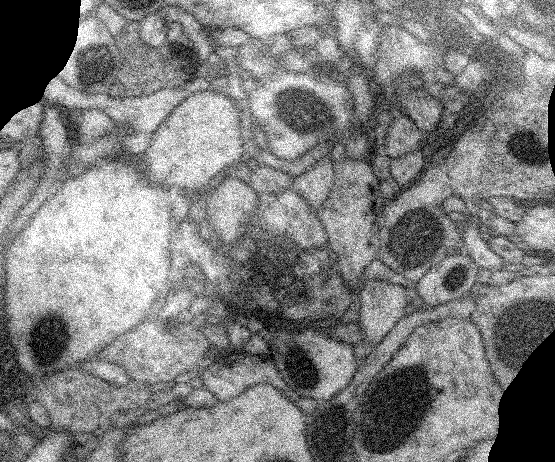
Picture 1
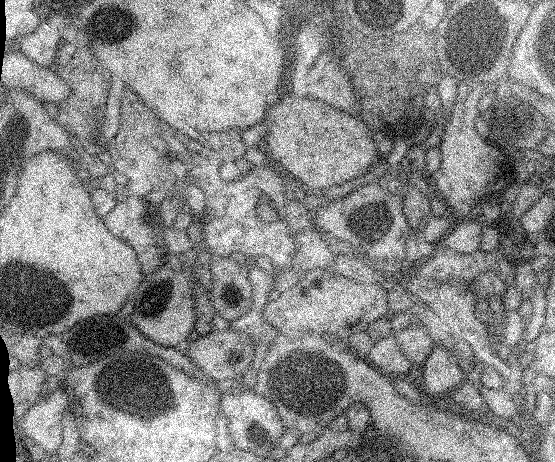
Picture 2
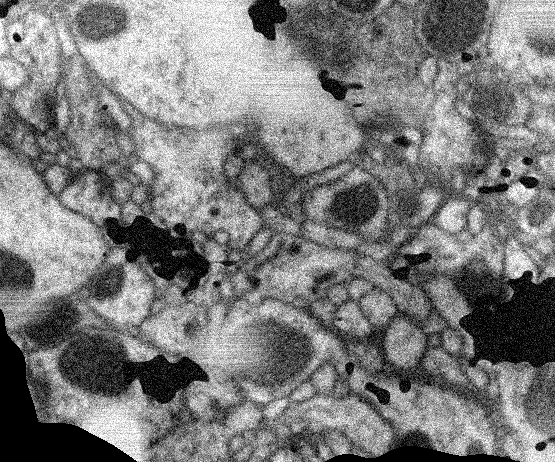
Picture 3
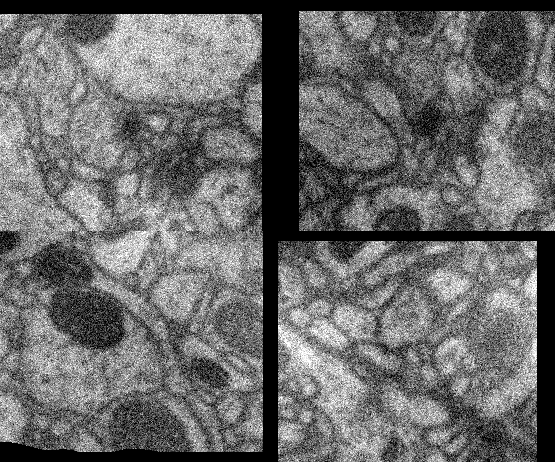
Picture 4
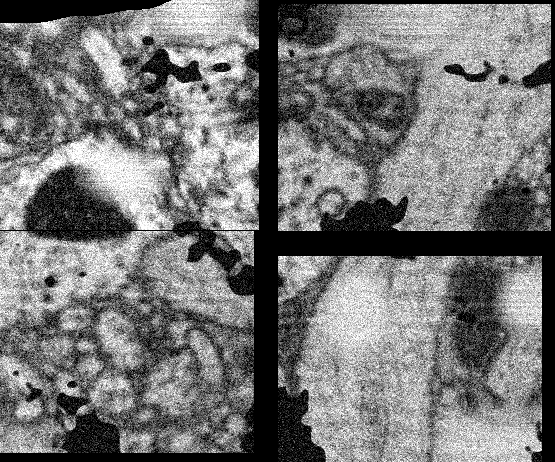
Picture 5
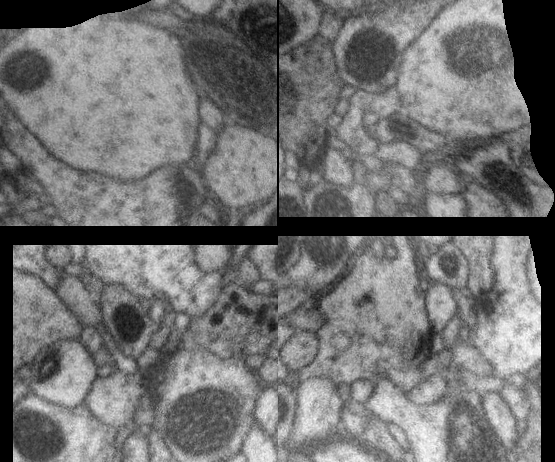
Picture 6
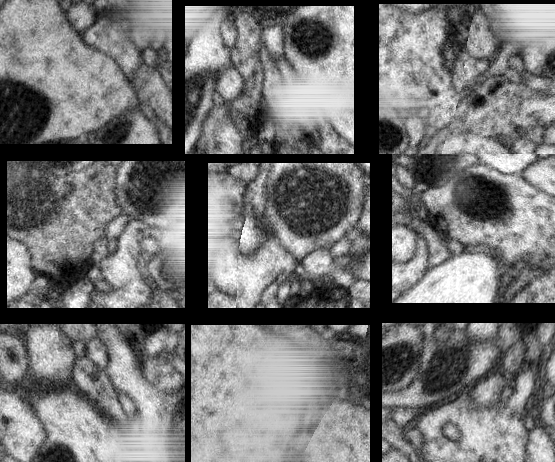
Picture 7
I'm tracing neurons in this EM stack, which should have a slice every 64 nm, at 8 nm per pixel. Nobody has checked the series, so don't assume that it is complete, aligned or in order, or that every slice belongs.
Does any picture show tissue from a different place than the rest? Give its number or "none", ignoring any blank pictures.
5

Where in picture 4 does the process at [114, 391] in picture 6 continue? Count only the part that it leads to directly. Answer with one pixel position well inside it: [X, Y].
[173, 298]

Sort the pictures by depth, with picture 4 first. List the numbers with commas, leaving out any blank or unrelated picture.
4, 1, 2, 3, 7, 6

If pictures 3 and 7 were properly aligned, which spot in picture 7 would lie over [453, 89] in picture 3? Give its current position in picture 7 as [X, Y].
[140, 251]

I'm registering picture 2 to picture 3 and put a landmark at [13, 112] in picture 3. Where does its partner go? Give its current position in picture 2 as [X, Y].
[60, 131]

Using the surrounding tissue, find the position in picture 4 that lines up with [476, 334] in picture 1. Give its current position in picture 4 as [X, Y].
[141, 389]

